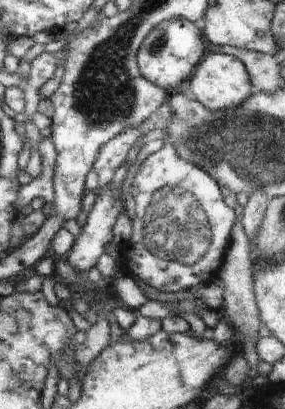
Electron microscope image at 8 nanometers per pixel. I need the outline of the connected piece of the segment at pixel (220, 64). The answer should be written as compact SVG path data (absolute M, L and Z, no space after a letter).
M213 53L198 63L191 76L188 94L208 110L223 111L236 109L254 92L250 75L239 58L225 53Z

